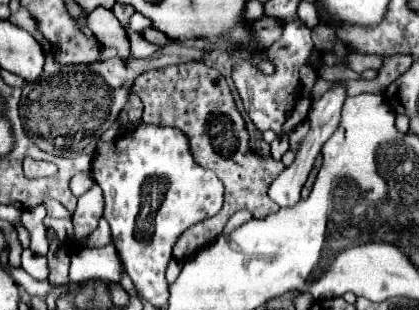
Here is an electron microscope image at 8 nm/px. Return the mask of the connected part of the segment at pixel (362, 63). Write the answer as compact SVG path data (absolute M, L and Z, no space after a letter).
M351 52L347 58L347 65L356 73L361 74L365 70L381 70L383 60L375 55L357 54Z

